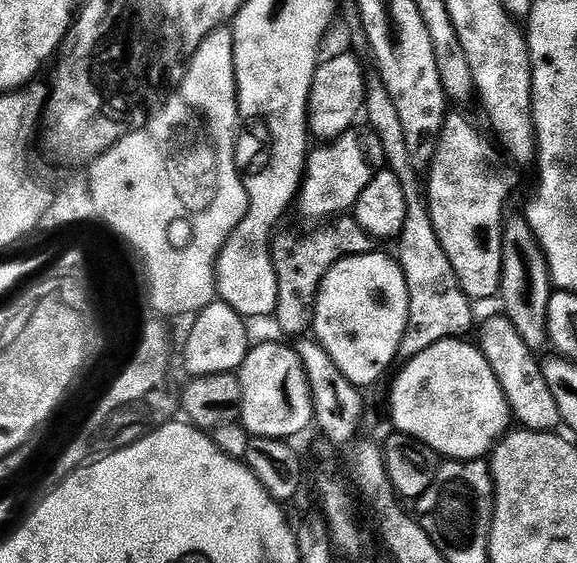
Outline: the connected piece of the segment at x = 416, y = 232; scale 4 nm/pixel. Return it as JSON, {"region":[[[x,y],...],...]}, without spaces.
{"region":[[[377,75],[366,78],[364,117],[370,120],[369,128],[377,133],[383,145],[385,164],[389,172],[394,173],[396,179],[400,179],[400,187],[404,187],[406,196],[406,218],[402,233],[396,238],[398,245],[396,260],[404,271],[404,279],[408,283],[410,292],[408,327],[404,331],[404,339],[398,348],[398,355],[399,358],[409,359],[428,351],[428,347],[441,341],[465,338],[466,332],[474,325],[475,306],[470,297],[464,295],[460,287],[460,279],[456,279],[456,271],[452,271],[452,263],[448,263],[448,255],[444,255],[444,247],[436,235],[436,227],[432,227],[428,197],[424,192],[423,180],[421,183],[418,179],[419,166],[416,164],[415,154],[409,151],[396,107],[384,83]]]}

